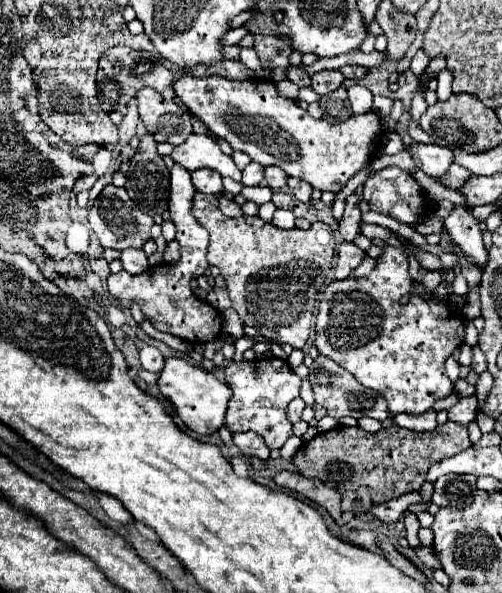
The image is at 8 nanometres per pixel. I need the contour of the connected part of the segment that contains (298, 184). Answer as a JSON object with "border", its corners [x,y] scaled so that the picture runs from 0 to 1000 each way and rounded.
{"border":[[[574,302],[574,319],[578,319],[578,325],[594,336],[594,339],[602,339],[602,342],[618,342],[622,339],[622,315],[618,315],[618,309],[610,309],[610,305],[602,305],[602,302]]]}

